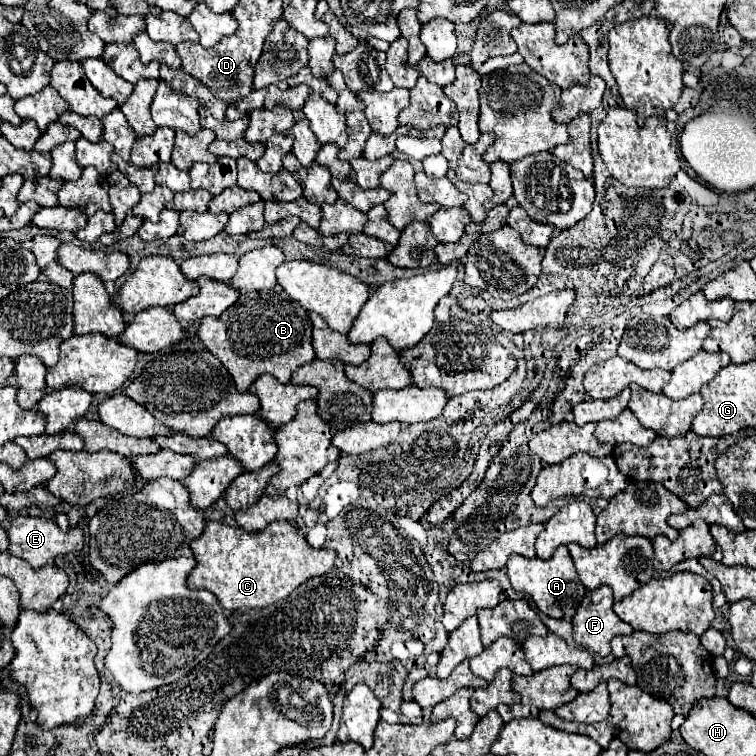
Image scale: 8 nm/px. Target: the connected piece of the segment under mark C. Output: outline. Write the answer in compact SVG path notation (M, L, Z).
M288 520L272 522L260 532L246 532L222 522L208 522L202 536L192 540L192 552L198 564L188 576L188 586L192 590L208 590L216 594L222 608L228 612L274 604L308 578L326 574L336 560L334 550L312 548Z

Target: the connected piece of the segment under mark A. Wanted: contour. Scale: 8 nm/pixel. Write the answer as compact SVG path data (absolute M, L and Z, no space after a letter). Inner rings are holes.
M560 546L550 560L540 560L540 558L526 558L520 554L510 556L506 564L506 574L512 582L512 588L516 592L528 594L534 604L550 618L560 618L560 620L572 620L576 608L582 604L582 598L586 594L586 588L582 586L576 568L572 564L570 552L566 546Z

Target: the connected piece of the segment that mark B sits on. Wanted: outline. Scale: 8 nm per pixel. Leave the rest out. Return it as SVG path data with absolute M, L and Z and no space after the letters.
M276 286L266 292L246 292L222 316L206 316L198 328L202 344L220 358L232 374L240 392L250 390L250 384L260 374L272 374L280 382L290 382L296 368L316 358L312 348L312 322L308 312Z

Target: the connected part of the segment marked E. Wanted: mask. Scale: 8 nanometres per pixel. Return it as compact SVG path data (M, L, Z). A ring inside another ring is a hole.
M18 516L10 524L10 552L18 558L24 558L32 568L42 568L50 560L60 554L82 550L84 546L84 532L82 528L68 528L62 532L54 518L40 518L40 516Z

